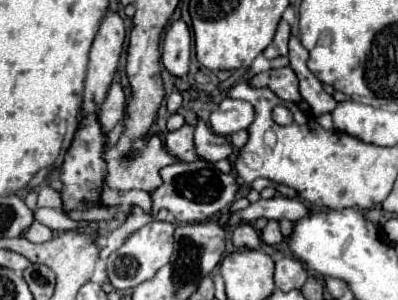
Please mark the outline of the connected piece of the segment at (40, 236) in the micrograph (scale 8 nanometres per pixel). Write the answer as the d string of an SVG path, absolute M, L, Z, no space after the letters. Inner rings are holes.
M33 222L31 228L25 232L25 238L31 240L31 242L49 242L53 238L53 232L47 226L43 226L39 222Z

